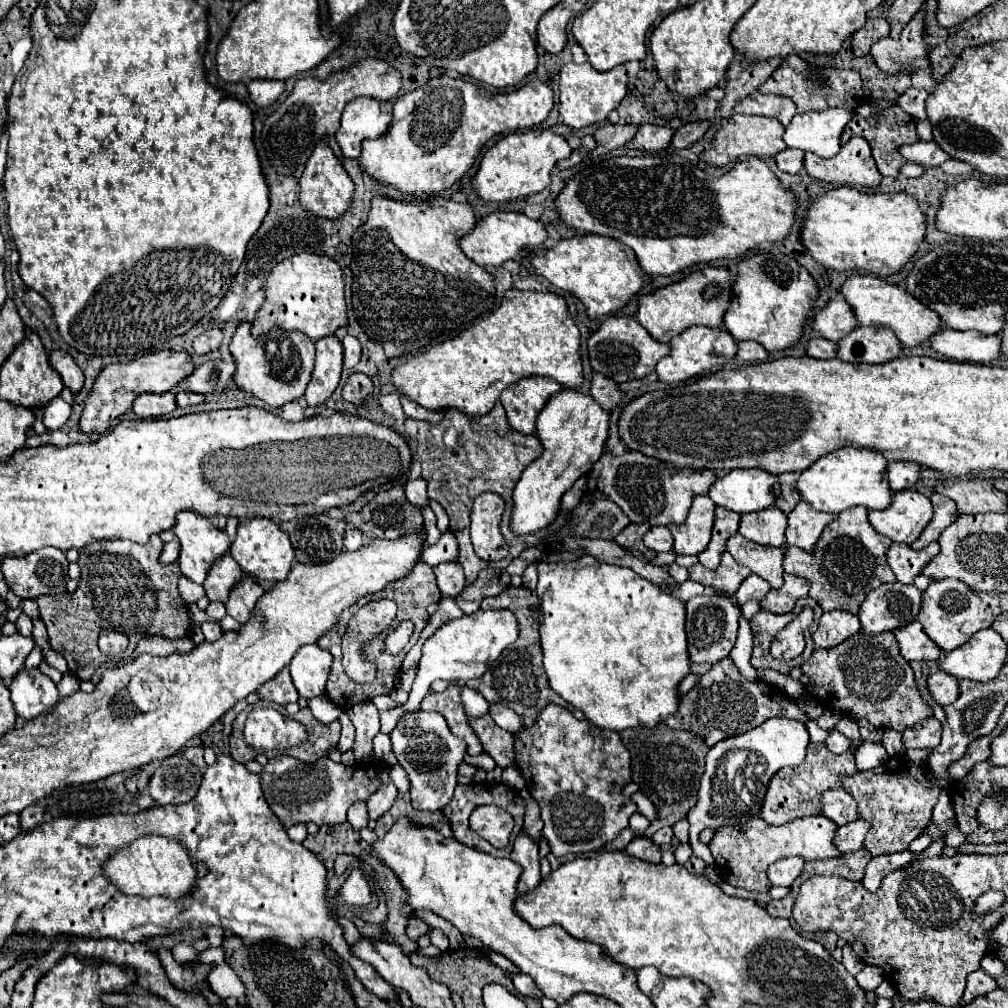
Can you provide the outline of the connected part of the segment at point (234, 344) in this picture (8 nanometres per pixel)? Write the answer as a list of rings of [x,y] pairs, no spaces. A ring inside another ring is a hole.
[[[243,323],[237,327],[233,339],[231,339],[231,355],[235,355],[235,373],[233,373],[233,381],[235,385],[241,389],[241,391],[249,391],[253,397],[265,401],[271,409],[279,409],[283,407],[285,403],[291,403],[291,401],[297,401],[305,389],[307,389],[307,383],[311,379],[311,373],[313,373],[313,359],[315,359],[315,345],[313,341],[303,335],[303,333],[285,333],[285,337],[257,337],[253,339],[249,335],[249,329],[251,325],[249,323]]]

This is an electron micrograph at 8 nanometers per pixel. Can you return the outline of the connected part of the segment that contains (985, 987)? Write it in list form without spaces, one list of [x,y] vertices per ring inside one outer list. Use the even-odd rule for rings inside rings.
[[[973,971],[967,975],[967,985],[965,985],[965,991],[963,991],[963,1001],[965,1003],[971,1003],[975,997],[979,995],[985,995],[989,991],[997,989],[997,983],[993,977],[985,975],[985,971]]]

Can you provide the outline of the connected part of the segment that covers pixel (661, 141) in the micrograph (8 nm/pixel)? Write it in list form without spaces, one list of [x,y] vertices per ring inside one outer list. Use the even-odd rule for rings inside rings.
[[[639,125],[637,135],[625,145],[627,149],[637,149],[637,151],[663,151],[669,147],[669,139],[673,137],[671,127],[657,127],[657,125]]]

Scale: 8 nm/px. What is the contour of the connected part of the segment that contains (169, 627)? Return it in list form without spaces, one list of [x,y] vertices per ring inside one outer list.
[[[151,535],[145,545],[125,539],[93,541],[79,551],[81,581],[77,591],[73,595],[41,595],[37,599],[51,649],[67,659],[69,671],[79,679],[89,681],[99,665],[111,661],[97,647],[101,629],[111,627],[125,633],[131,647],[135,647],[141,637],[153,633],[161,633],[169,639],[189,635],[191,617],[187,603],[177,591],[181,571],[177,563],[167,567],[159,563],[161,549],[163,541],[159,535]]]

